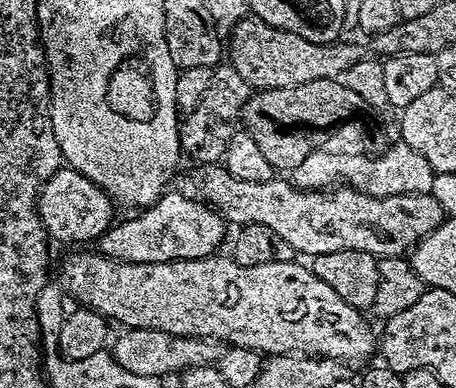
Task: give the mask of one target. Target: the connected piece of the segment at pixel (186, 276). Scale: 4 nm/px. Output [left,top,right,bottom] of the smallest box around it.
[60,250,378,362]

